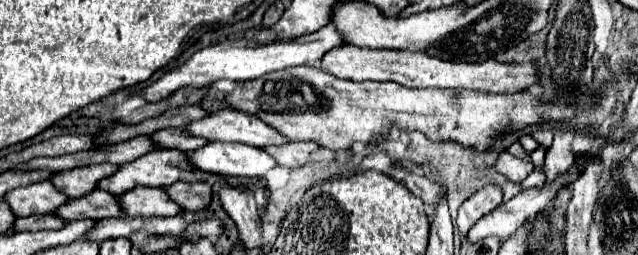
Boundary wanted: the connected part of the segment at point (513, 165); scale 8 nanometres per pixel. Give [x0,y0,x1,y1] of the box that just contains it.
[493,150,534,182]

